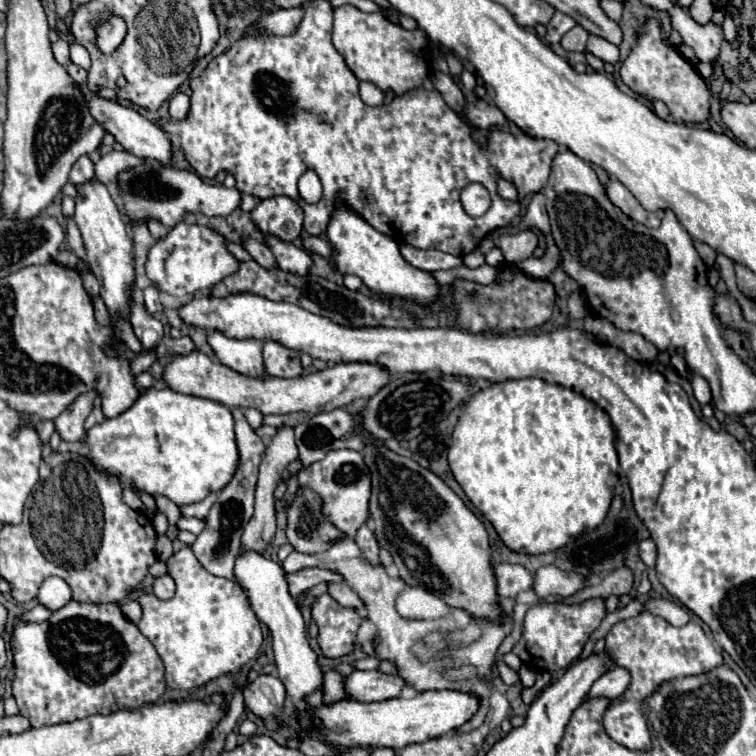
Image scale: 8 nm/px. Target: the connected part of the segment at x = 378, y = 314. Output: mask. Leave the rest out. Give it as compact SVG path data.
M254 260L250 262L242 262L240 270L234 276L224 278L218 286L212 288L212 296L228 296L232 292L250 292L250 294L258 294L264 296L268 300L286 300L292 302L312 314L330 318L332 322L346 326L346 328L376 328L376 326L384 326L384 328L418 328L414 316L406 310L394 310L390 306L390 302L366 296L358 290L348 290L346 286L338 286L332 284L330 280L324 280L320 276L308 274L308 276L296 276L290 272L284 272L280 268L268 272L262 266L258 266Z

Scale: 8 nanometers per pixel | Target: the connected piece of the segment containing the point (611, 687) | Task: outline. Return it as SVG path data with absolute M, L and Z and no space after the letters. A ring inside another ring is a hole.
M616 666L612 672L606 672L600 680L596 680L596 684L590 688L588 698L596 698L596 696L606 696L606 698L618 698L620 694L626 692L626 688L630 686L630 674L626 668Z

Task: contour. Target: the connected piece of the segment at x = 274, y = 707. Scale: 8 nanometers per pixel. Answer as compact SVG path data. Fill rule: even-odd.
M258 676L250 686L246 686L244 700L258 718L280 718L284 714L286 688L276 676Z

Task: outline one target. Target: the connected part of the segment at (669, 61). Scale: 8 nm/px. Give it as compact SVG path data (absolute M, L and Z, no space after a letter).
M656 18L644 22L636 46L624 60L624 84L650 100L662 100L676 122L704 122L710 114L710 92L706 80L698 74L694 64L690 64L672 44L662 40L662 24Z

